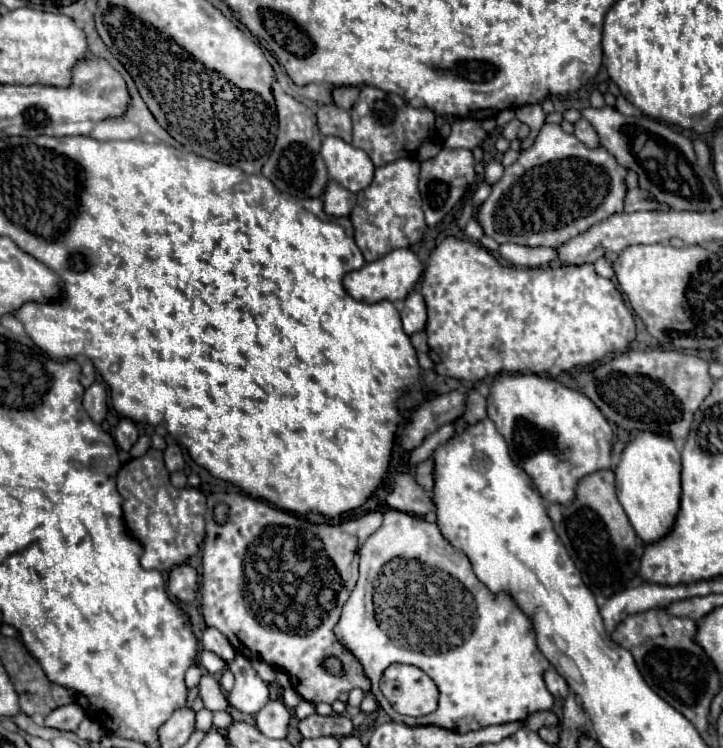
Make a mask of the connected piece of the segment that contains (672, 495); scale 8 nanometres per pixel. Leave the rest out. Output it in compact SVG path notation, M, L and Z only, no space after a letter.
M638 433L622 451L616 467L616 491L642 545L652 545L666 537L680 511L680 451L668 437L654 433Z

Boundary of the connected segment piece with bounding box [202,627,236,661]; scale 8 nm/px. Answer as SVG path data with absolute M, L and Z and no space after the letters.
M208 627L208 629L204 631L202 645L204 645L204 649L214 651L216 655L220 655L224 661L230 661L230 659L236 655L236 651L234 651L232 645L228 643L228 639L226 639L218 629L212 629L212 627Z

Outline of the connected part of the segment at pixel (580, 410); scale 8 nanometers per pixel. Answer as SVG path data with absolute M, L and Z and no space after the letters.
M504 375L492 385L488 417L506 439L512 461L532 479L540 497L560 507L576 499L578 481L590 473L610 469L614 431L600 409L582 393L562 387L542 375Z

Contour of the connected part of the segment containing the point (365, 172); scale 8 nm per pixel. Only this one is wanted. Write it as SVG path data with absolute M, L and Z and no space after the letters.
M338 137L324 139L322 159L328 167L330 179L354 193L366 189L374 177L374 163L370 157Z

